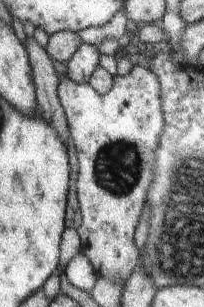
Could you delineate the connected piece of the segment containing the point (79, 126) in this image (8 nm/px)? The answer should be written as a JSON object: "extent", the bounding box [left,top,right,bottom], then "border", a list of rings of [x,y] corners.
{"extent":[58,65,163,285],"border":[[[134,65],[126,76],[114,75],[109,93],[101,95],[90,83],[80,84],[67,75],[59,76],[58,94],[68,115],[79,161],[76,194],[82,214],[82,224],[77,229],[82,241],[81,252],[91,260],[99,276],[121,280],[123,285],[132,275],[140,255],[133,237],[143,213],[145,191],[155,175],[153,155],[163,131],[159,81],[151,70]]]}

